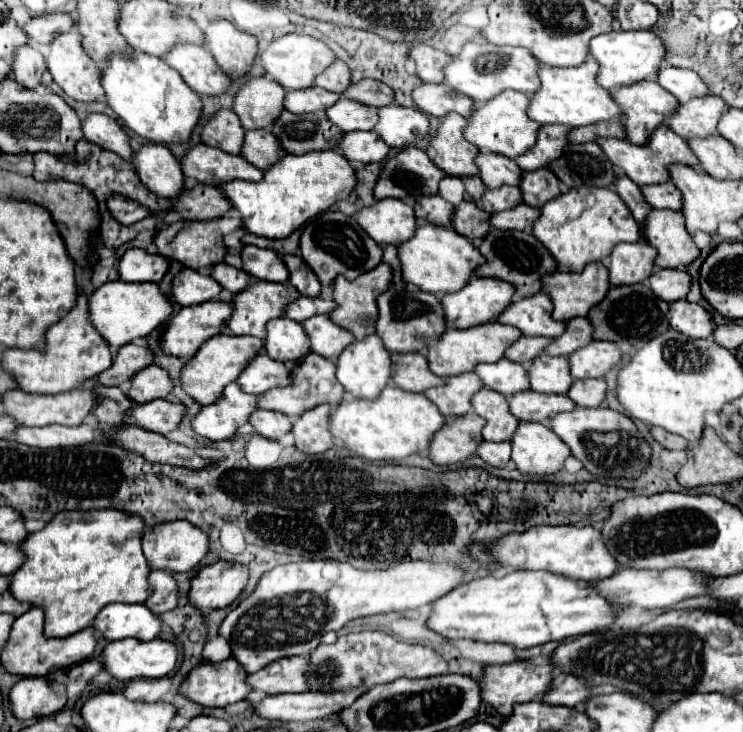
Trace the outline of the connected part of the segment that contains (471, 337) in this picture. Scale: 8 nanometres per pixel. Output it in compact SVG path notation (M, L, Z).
M500 322L468 328L468 330L446 330L446 336L442 336L438 342L428 342L428 362L430 370L434 374L448 378L448 376L460 376L464 372L476 370L482 362L498 362L504 358L504 352L522 336L522 332L514 326L506 326Z

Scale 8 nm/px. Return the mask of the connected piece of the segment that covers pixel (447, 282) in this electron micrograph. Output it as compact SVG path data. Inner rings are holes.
M430 222L418 224L414 238L398 246L398 256L402 262L404 280L436 296L444 296L464 288L474 276L474 270L486 262L468 238L460 236L452 228L442 228Z

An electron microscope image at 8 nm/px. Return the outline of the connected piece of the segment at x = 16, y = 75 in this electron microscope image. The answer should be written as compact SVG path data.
M22 46L12 60L12 78L24 88L36 88L42 82L42 74L46 70L46 62L42 54L32 46Z

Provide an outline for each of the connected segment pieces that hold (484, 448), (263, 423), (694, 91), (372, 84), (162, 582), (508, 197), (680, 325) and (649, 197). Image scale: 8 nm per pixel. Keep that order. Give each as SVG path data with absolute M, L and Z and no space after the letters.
M482 442L478 446L478 456L490 466L504 468L510 462L510 442Z
M256 410L250 422L258 430L258 434L272 440L282 438L284 434L292 430L292 418L282 412L272 412L272 410Z
M674 66L660 68L656 82L662 84L664 90L674 94L680 104L710 94L706 82L694 70L686 68L674 68Z
M370 78L354 82L344 92L344 96L350 100L356 100L356 102L362 102L366 106L372 106L372 108L382 108L382 106L388 106L394 102L394 90L390 86L386 86L384 82L370 80Z
M154 570L154 572L150 572L148 582L152 586L152 594L144 602L144 606L154 614L162 614L166 610L172 610L172 606L178 602L176 582L174 582L172 574L166 570Z
M500 186L496 190L488 188L480 202L480 206L490 214L514 208L518 204L522 204L522 190L518 186Z
M678 300L670 304L670 326L690 338L712 338L712 314L700 304Z
M674 182L642 186L642 194L652 208L668 208L668 210L682 208L682 194L678 194L678 188L674 186Z

